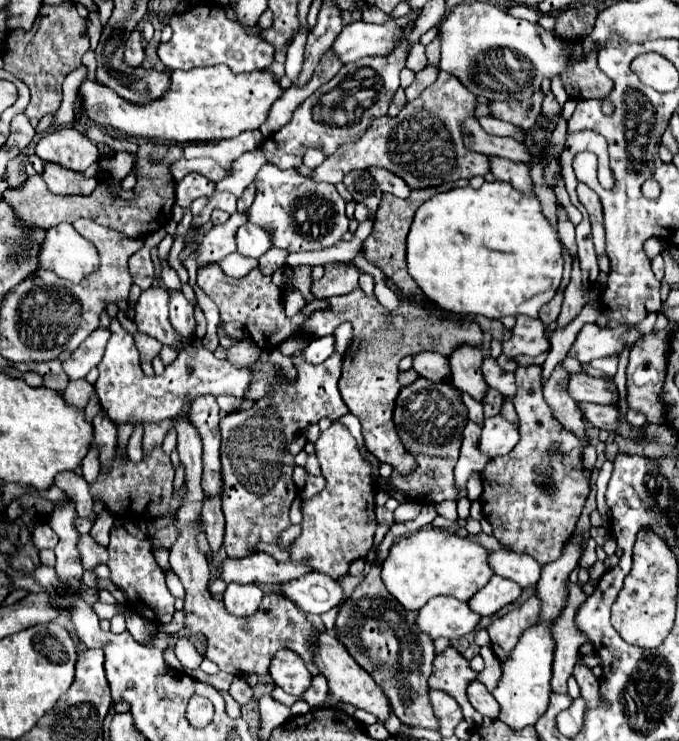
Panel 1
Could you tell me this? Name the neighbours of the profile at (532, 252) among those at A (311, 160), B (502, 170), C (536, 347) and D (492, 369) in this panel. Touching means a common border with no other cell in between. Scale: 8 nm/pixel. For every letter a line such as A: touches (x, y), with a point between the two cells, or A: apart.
A: apart
B: touches (514, 187)
C: touches (527, 315)
D: apart

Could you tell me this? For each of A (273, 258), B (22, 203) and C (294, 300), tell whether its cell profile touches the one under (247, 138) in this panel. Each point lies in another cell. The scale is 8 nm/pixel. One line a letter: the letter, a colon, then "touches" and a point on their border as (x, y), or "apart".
A: apart
B: touches (182, 150)
C: apart

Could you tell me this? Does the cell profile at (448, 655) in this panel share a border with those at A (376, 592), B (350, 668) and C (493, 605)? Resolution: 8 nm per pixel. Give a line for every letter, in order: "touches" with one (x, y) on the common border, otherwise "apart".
A: touches (431, 672)
B: apart
C: apart

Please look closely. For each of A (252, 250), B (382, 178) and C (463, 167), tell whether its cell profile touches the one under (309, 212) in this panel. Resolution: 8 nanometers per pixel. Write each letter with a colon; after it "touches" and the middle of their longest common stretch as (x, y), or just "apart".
A: touches (264, 230)
B: apart
C: touches (321, 182)

